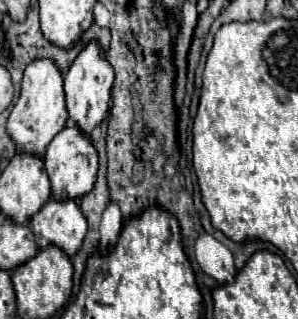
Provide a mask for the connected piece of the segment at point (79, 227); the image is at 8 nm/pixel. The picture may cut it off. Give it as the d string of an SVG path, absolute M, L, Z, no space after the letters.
M49 200L33 218L31 232L39 250L59 246L69 258L75 256L87 234L87 220L73 200Z

